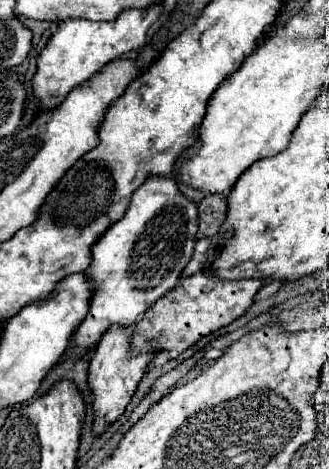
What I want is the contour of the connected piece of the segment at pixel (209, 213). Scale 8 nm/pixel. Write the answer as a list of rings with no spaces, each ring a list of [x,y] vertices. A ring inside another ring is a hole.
[[[225,194],[205,196],[205,200],[199,204],[199,236],[217,234],[225,218],[227,218]]]

